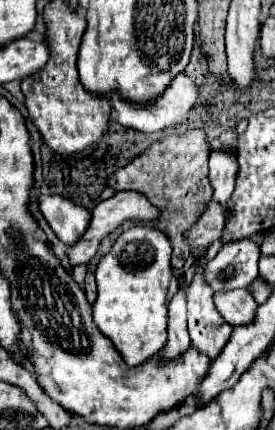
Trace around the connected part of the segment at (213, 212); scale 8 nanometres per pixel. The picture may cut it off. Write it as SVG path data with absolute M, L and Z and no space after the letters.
M209 201L209 207L203 213L201 221L197 221L197 225L187 235L191 249L193 251L195 249L207 249L213 241L221 239L225 219L227 217L225 217L225 213L221 213L221 205L217 205L217 201Z

